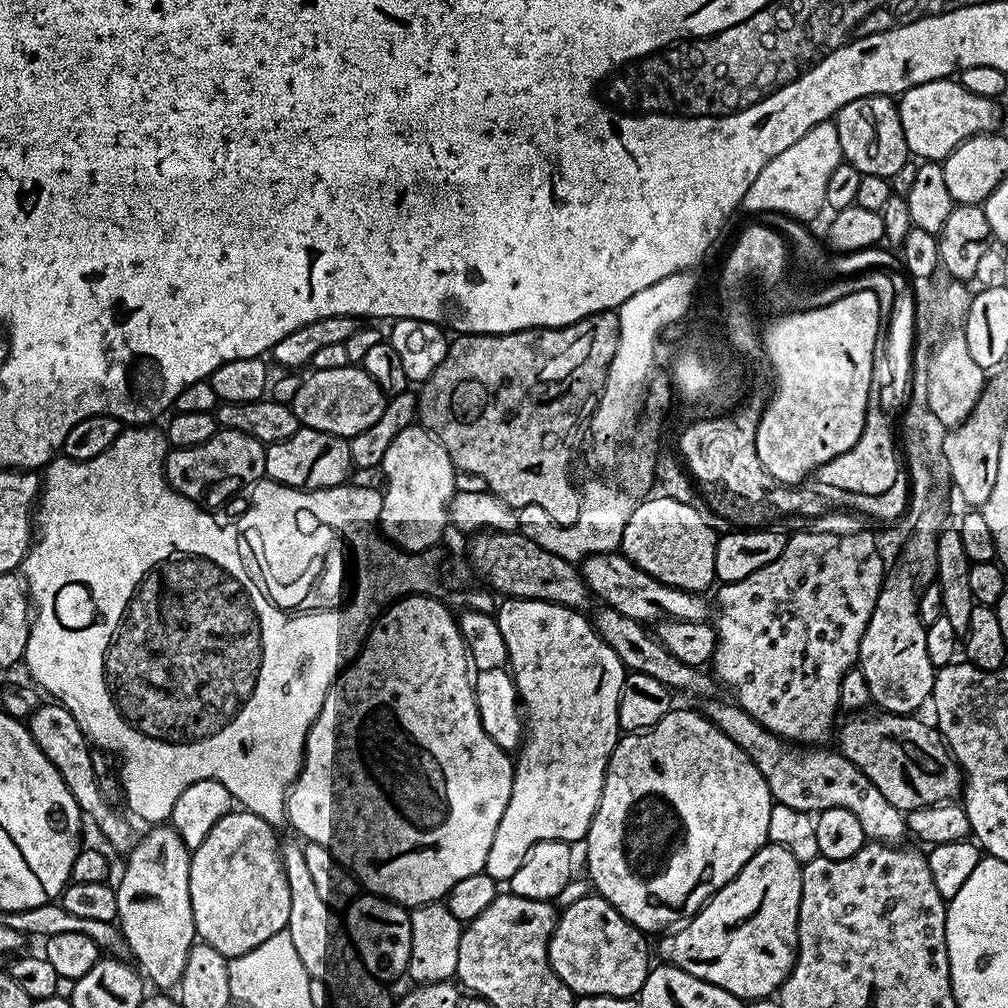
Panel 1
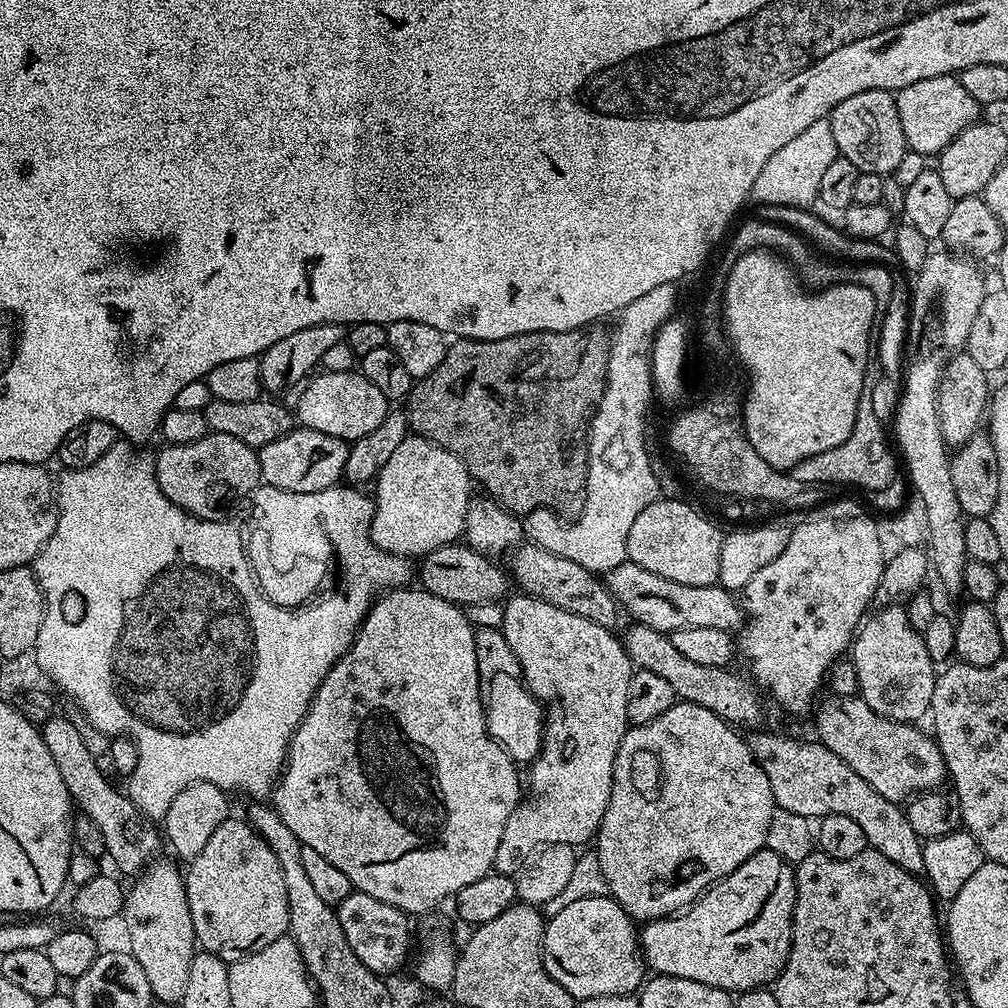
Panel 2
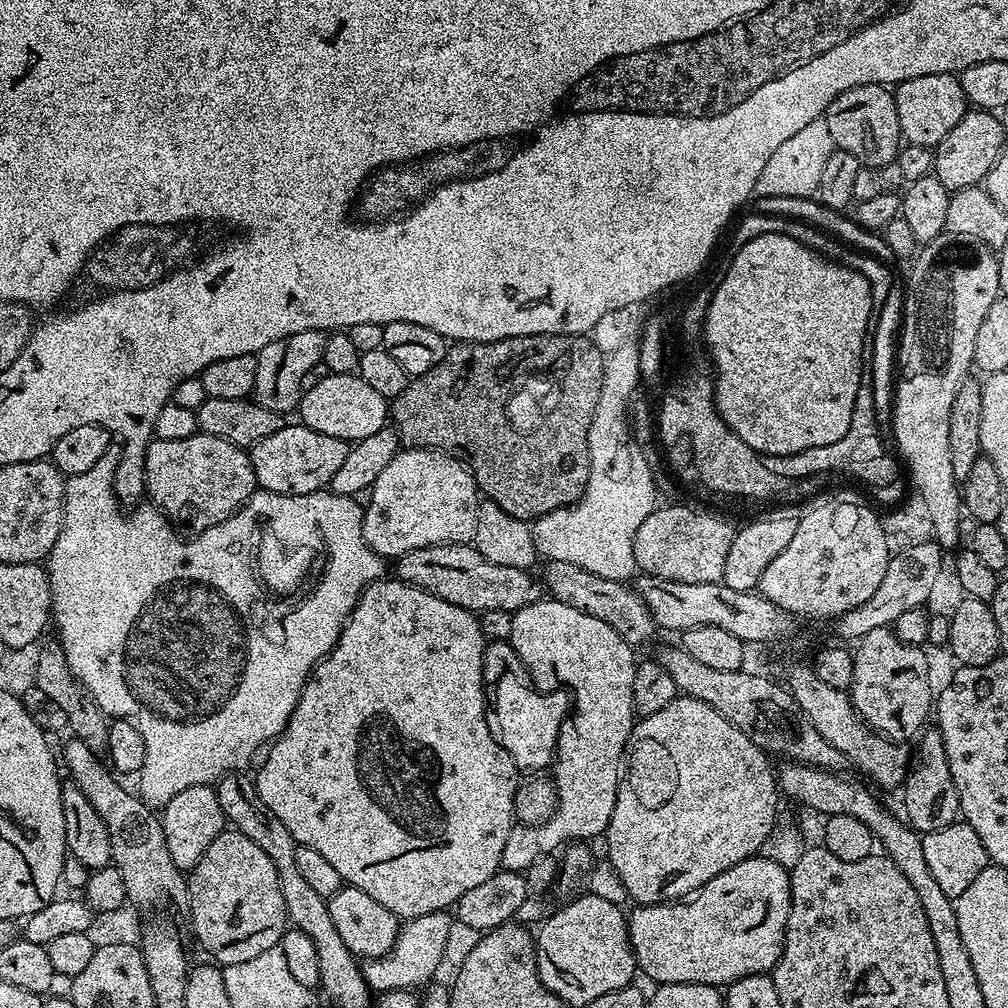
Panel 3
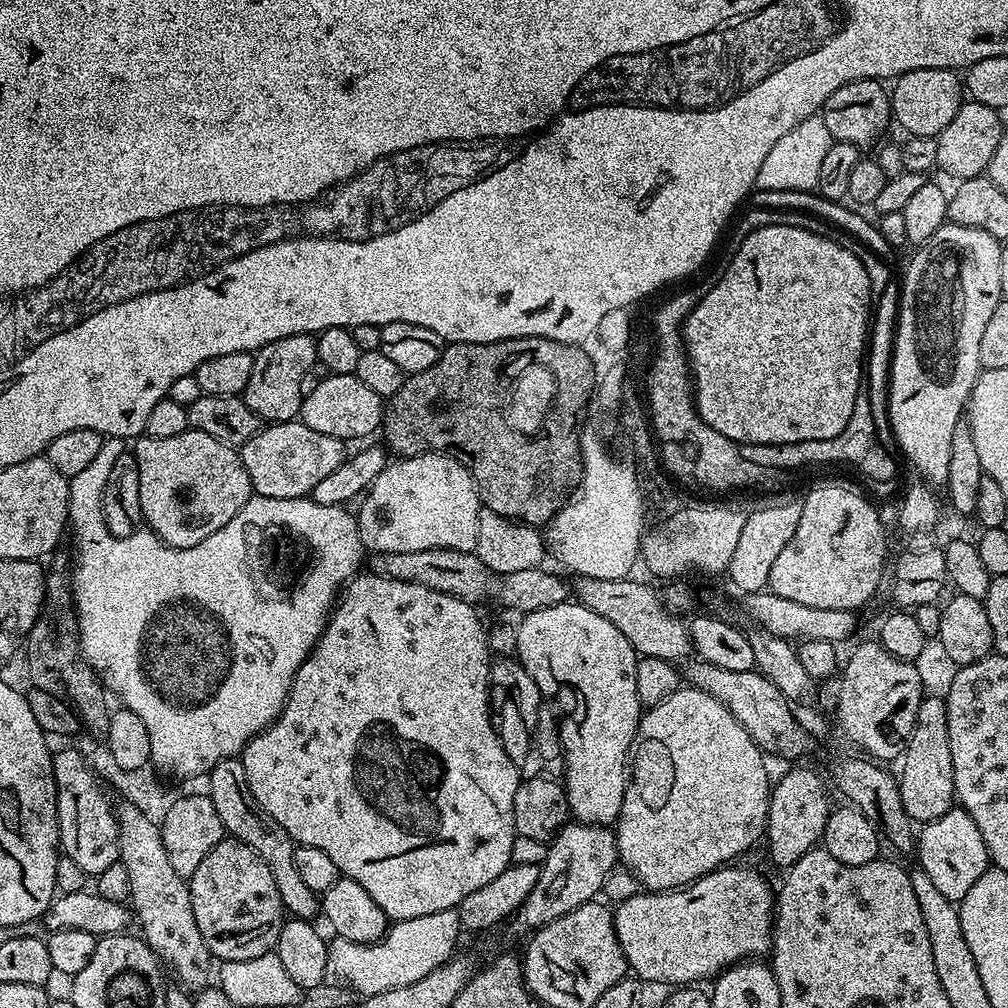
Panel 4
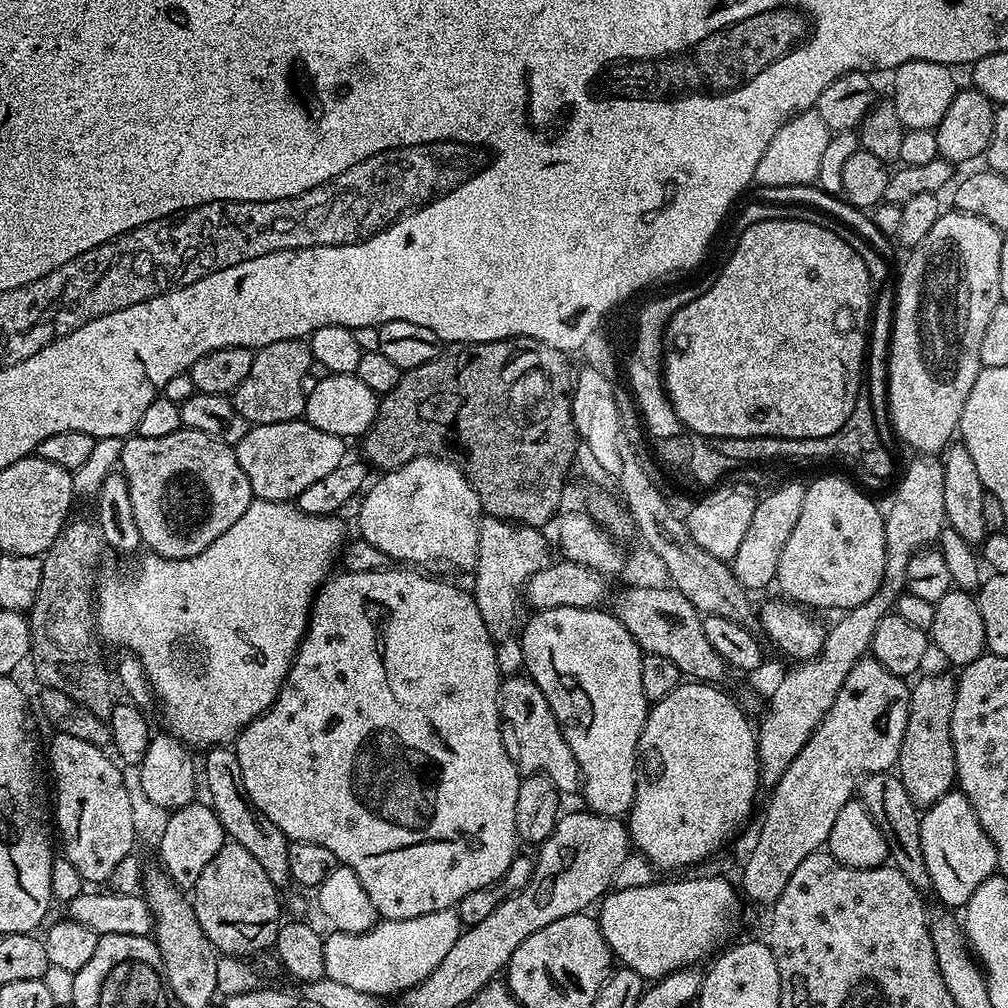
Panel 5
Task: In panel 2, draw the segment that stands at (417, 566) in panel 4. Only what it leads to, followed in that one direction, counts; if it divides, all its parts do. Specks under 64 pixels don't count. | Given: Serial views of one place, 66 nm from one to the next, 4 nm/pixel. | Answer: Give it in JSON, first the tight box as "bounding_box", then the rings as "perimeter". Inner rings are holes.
{"bounding_box":[418,543,510,604],"perimeter":[[[467,543],[447,544],[427,552],[419,561],[418,584],[424,591],[438,598],[446,598],[446,602],[451,604],[492,604],[495,600],[503,601],[509,595],[508,584],[510,588],[509,573],[505,569],[503,572],[496,563],[495,559],[485,556],[483,552],[469,548]]]}

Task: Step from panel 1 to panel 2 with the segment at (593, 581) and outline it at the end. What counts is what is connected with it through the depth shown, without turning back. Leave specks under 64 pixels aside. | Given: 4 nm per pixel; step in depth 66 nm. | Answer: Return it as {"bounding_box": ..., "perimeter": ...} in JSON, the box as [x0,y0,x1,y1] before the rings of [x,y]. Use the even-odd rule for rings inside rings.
{"bounding_box":[606,562,746,634],"perimeter":[[[631,562],[614,566],[614,570],[606,573],[606,583],[616,603],[627,615],[628,612],[632,615],[635,623],[645,624],[659,632],[671,634],[683,628],[703,626],[735,633],[746,620],[741,601],[727,588],[720,587],[719,583],[682,586],[682,582],[670,582],[670,578],[650,574],[650,570],[642,570],[642,566]]]}

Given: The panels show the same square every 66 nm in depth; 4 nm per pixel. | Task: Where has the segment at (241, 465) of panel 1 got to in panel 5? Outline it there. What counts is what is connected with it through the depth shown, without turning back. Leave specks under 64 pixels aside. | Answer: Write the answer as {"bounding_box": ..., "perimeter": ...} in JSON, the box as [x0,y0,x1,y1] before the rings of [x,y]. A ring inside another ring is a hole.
{"bounding_box":[118,426,254,560],"perimeter":[[[182,426],[174,434],[166,434],[162,438],[142,438],[133,434],[124,440],[118,468],[129,484],[131,509],[134,510],[134,521],[137,522],[143,547],[148,548],[149,553],[167,560],[189,560],[194,558],[194,554],[202,554],[202,550],[206,550],[206,546],[210,546],[210,542],[214,542],[214,538],[222,538],[222,534],[226,534],[226,530],[230,530],[230,526],[234,526],[234,522],[238,522],[238,518],[242,518],[242,514],[246,514],[246,510],[252,505],[254,499],[250,490],[250,482],[246,479],[246,474],[242,474],[242,466],[238,466],[235,447],[210,438],[210,434],[202,434],[202,430],[190,430]]]}

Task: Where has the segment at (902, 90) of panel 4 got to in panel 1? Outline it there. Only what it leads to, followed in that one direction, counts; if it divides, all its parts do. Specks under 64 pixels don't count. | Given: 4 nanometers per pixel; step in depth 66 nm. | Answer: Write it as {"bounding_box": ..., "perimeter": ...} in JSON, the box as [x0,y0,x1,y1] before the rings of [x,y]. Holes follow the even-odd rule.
{"bounding_box":[898,78,1001,162],"perimeter":[[[949,78],[947,80],[931,80],[922,82],[910,90],[906,90],[899,97],[898,107],[902,118],[902,134],[906,134],[906,146],[913,157],[921,161],[935,160],[943,162],[966,138],[977,136],[983,132],[995,132],[1001,126],[1000,108],[996,100],[982,98],[978,94],[970,94],[960,85],[959,79]]]}

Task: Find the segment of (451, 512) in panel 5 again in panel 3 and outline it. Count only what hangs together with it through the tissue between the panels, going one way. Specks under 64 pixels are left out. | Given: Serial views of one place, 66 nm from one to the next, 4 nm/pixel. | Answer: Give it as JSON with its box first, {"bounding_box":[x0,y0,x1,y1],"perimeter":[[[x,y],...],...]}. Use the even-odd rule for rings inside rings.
{"bounding_box":[364,447,476,558],"perimeter":[[[405,447],[371,486],[364,508],[364,537],[385,558],[422,546],[472,544],[476,539],[476,496],[476,480],[456,457],[434,448]]]}

